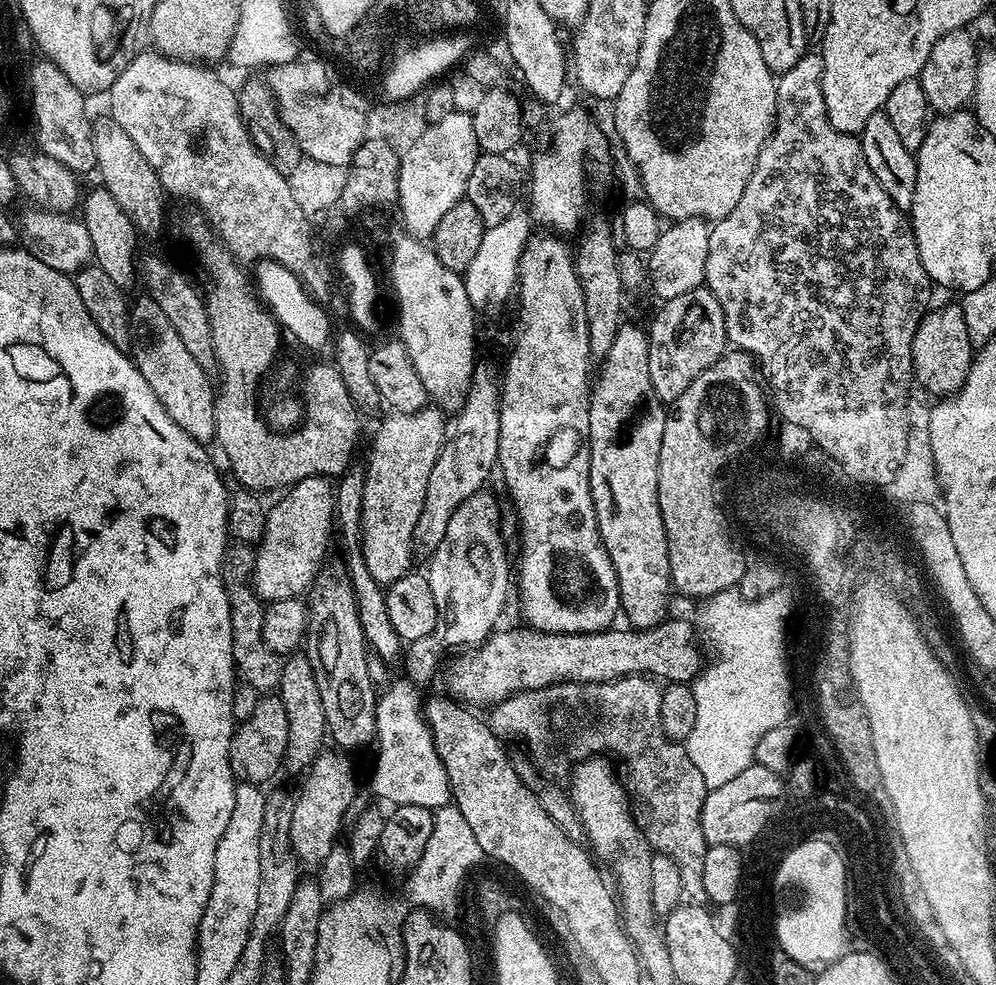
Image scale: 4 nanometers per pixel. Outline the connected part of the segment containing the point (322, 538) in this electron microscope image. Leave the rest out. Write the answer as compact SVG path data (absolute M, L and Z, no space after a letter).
M320 474L307 476L281 496L284 497L273 508L267 509L264 533L255 549L256 561L252 567L252 587L265 602L295 600L311 589L325 563L328 535L334 532L334 484L331 479Z

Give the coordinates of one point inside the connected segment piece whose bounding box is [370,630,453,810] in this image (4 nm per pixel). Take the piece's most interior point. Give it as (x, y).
(407, 771)

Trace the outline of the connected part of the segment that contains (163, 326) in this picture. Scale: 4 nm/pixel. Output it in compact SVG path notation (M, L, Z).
M147 294L141 296L136 302L134 300L131 305L131 319L133 321L143 320L140 326L141 330L144 332L151 331L158 335L155 336L154 340L150 338L146 340L135 339L130 348L130 355L139 373L146 378L146 382L150 382L150 390L154 390L158 402L162 402L166 414L170 414L170 418L174 422L178 422L178 426L182 426L182 430L186 430L186 434L193 436L200 444L207 445L216 435L216 427L214 426L216 392L214 391L213 377L202 370L202 366L198 365L198 362L187 352L186 346L182 343L182 338L179 337L177 330L162 313L161 307L158 306L156 300Z

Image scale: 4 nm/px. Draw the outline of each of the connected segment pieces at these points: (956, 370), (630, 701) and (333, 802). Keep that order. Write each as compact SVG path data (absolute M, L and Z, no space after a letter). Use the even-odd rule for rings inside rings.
M953 304L927 313L915 331L912 343L912 368L915 381L938 398L952 395L963 388L972 368L974 349L966 330L960 305Z
M635 674L635 675L629 675L629 676L622 676L621 678L612 681L612 683L610 683L610 684L569 684L567 682L565 682L563 684L553 684L551 688L535 688L533 690L533 692L517 692L515 696L506 697L505 700L503 702L501 702L501 704L495 705L495 707L493 707L491 709L491 711L489 711L489 712L492 712L492 713L489 714L488 720L487 720L487 716L486 716L486 724L487 724L487 727L490 729L492 735L497 737L497 738L503 738L505 741L508 741L508 740L521 740L521 742L524 743L525 746L529 748L529 749L528 748L525 748L525 749L527 749L527 751L530 753L533 761L536 761L536 762L541 762L540 760L553 760L553 762L556 763L556 764L564 764L564 763L567 762L568 756L569 756L570 759L572 759L572 762L579 762L579 761L582 761L582 760L587 760L588 757L594 756L594 755L597 755L597 754L611 754L613 757L621 756L621 758L624 759L625 766L628 767L628 780L627 780L627 776L626 776L626 787L627 787L627 790L628 790L628 795L630 797L631 803L634 805L635 811L637 813L639 813L639 815L641 817L643 817L642 815L648 816L648 824L646 823L646 835L648 837L648 844L657 853L669 856L670 858L674 858L674 862L678 866L678 870L682 870L682 886L684 887L685 897L687 897L687 899L689 901L692 901L692 902L704 902L704 901L708 900L708 895L706 894L706 886L702 886L702 862L706 858L706 854L708 853L708 849L709 849L710 845L708 845L708 843L706 842L706 838L702 834L702 822L700 821L700 819L702 818L702 806L704 805L704 799L708 797L710 789L708 789L708 787L706 786L706 782L702 778L701 772L698 771L698 766L694 766L694 762L690 762L690 754L688 753L687 747L685 747L685 745L683 743L677 742L675 740L671 740L670 737L668 737L668 735L666 735L664 733L664 731L662 730L662 716L661 716L662 698L660 697L661 691L662 691L661 685L659 683L653 682L651 679L649 679L649 677L647 675L644 675L644 674ZM556 732L568 732L568 736L569 736L568 756L567 756L566 753L563 752L562 749L560 749L560 744L559 744L558 741L556 741Z
M340 750L321 751L312 767L308 769L304 786L294 796L294 814L290 818L290 846L297 861L312 870L319 869L320 863L330 852L336 835L342 832L340 822L351 800L358 795L356 772Z

